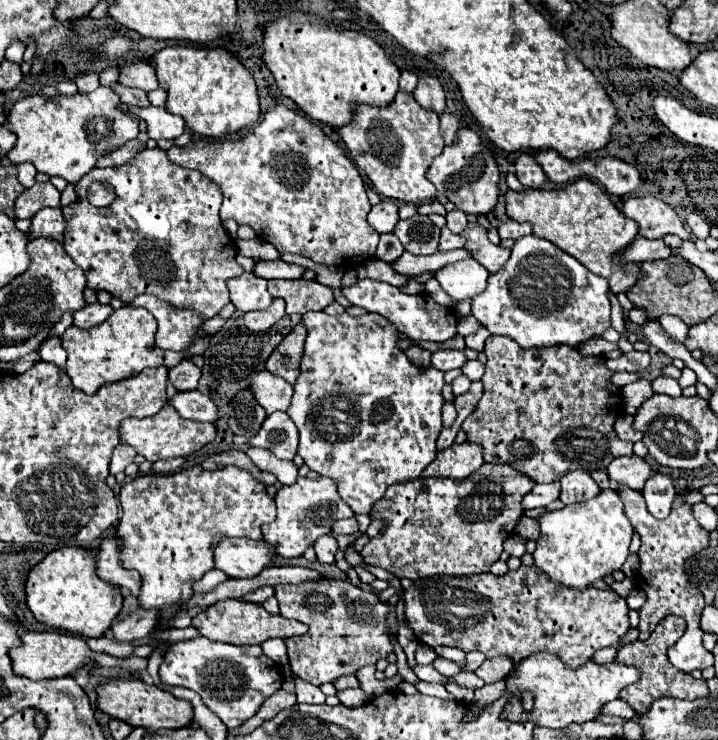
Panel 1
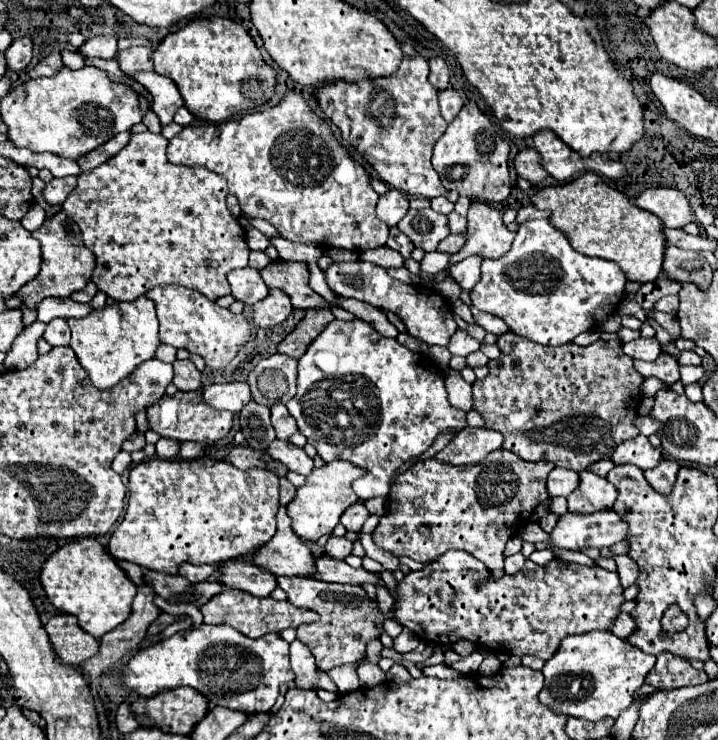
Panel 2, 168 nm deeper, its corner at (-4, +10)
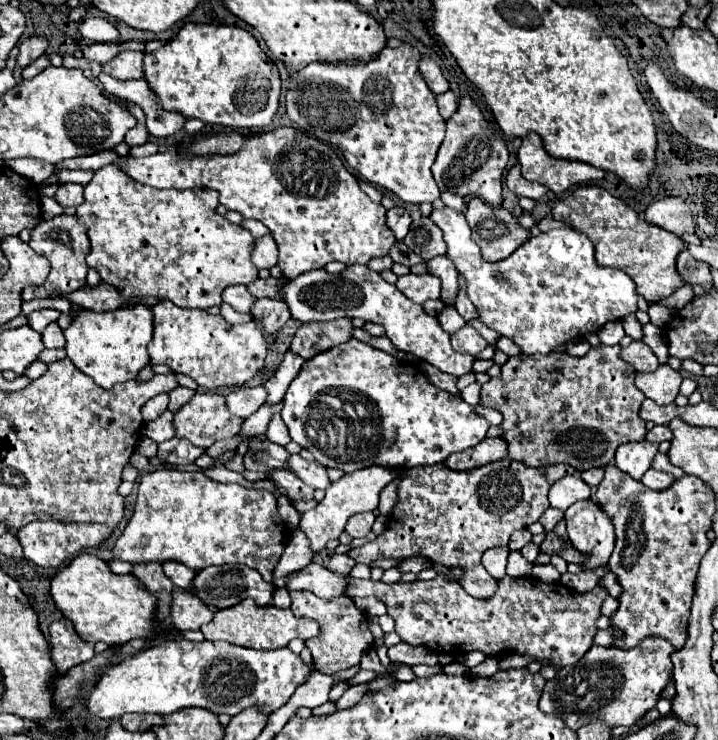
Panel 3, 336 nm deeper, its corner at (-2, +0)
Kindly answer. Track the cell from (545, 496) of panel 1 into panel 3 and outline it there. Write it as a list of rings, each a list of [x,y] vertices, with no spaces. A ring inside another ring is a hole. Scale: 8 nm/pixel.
[[[567,475],[565,479],[559,479],[549,491],[551,507],[561,511],[567,511],[573,503],[589,497],[591,497],[591,487],[585,485],[579,475]]]

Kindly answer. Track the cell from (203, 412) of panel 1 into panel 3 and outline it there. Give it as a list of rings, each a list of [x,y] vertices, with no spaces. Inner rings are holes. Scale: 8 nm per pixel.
[[[265,385],[257,387],[239,387],[227,395],[227,407],[237,417],[249,417],[253,415],[263,403],[267,401],[267,389]]]

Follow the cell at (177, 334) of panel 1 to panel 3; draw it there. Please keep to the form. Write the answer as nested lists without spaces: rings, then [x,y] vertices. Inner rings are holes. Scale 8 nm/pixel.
[[[161,301],[151,311],[155,319],[155,333],[149,343],[151,363],[163,363],[189,375],[205,389],[241,387],[265,367],[267,341],[255,321],[229,325],[221,315],[209,315],[205,309],[181,309],[171,301]]]

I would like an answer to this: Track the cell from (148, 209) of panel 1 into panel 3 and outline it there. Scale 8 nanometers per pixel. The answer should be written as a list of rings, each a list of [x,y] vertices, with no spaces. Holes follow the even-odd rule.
[[[105,165],[101,167],[95,177],[91,179],[89,185],[85,185],[85,203],[81,207],[77,207],[77,217],[89,227],[89,241],[91,241],[91,249],[87,255],[87,265],[97,269],[101,279],[105,283],[113,283],[113,287],[117,287],[127,299],[133,297],[145,297],[145,295],[161,295],[161,299],[169,299],[179,307],[199,307],[199,309],[207,309],[213,305],[221,305],[221,293],[225,287],[229,285],[247,285],[251,281],[257,279],[259,269],[253,265],[251,261],[251,253],[255,247],[255,239],[253,235],[243,229],[241,225],[233,225],[229,223],[223,215],[217,215],[217,205],[219,205],[219,195],[213,189],[155,189],[155,187],[147,187],[141,185],[133,179],[129,179],[129,175],[125,175],[117,165]]]

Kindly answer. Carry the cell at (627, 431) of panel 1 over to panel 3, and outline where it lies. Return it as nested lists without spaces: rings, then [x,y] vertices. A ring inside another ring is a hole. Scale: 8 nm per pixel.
[[[655,425],[649,433],[647,433],[647,441],[651,443],[661,443],[661,441],[671,441],[673,433],[669,427],[663,427],[663,425]]]

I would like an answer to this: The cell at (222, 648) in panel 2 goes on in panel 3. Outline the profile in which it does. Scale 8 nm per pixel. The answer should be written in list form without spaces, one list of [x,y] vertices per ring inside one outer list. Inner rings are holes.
[[[165,641],[117,665],[109,665],[95,683],[85,707],[99,719],[121,719],[125,713],[169,715],[183,707],[203,707],[217,715],[237,715],[245,707],[257,705],[261,711],[273,713],[289,701],[313,671],[317,671],[313,663],[303,663],[303,659],[287,647],[257,651],[227,641]]]

